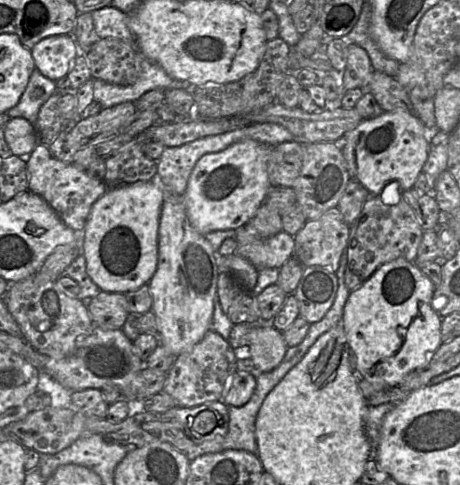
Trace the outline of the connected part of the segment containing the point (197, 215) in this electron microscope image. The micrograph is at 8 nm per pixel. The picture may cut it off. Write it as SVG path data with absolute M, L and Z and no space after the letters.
M244 140L199 159L182 196L188 219L199 233L236 230L255 216L272 186L268 175L270 147L255 140Z

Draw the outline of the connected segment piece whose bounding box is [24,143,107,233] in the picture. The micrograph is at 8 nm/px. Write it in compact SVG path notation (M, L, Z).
M39 143L24 159L27 164L28 191L42 197L62 222L77 233L84 231L92 205L106 192L104 181L95 180L72 163L63 163L50 152L48 145Z

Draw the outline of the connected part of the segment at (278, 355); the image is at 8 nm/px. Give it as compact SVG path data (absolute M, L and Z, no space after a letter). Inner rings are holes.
M267 323L252 331L248 357L261 373L270 372L281 363L287 348L282 332Z

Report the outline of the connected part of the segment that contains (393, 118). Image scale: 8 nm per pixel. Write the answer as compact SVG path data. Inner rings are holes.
M393 111L381 112L376 117L362 120L355 129L347 132L334 143L339 143L350 177L359 181L371 196L379 196L391 181L397 181L401 191L415 188L417 177L423 172L423 166L428 158L430 136L424 124L414 113Z

